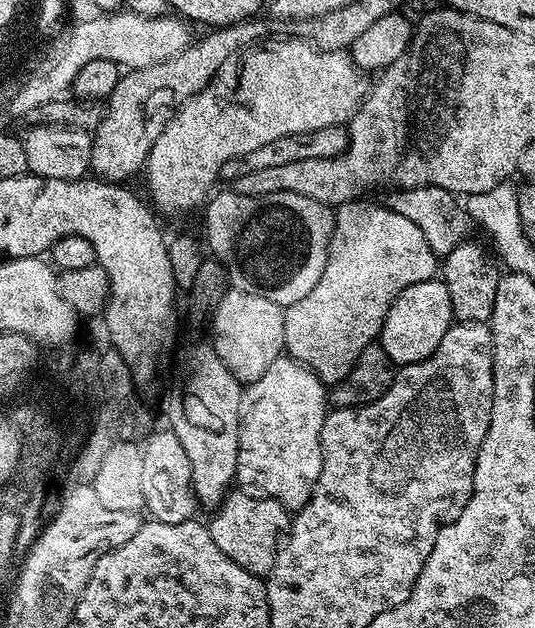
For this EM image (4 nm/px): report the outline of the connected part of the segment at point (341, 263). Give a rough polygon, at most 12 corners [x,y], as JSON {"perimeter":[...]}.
{"perimeter":[[334,208],[325,273],[285,311],[286,354],[327,385],[437,275],[413,221]]}

